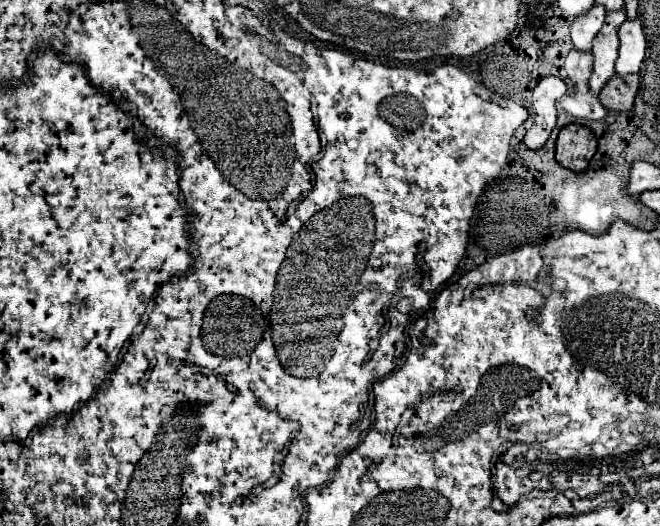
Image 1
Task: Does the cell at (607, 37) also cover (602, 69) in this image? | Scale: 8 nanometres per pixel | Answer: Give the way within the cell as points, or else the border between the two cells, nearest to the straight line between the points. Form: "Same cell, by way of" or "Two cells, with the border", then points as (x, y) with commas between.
Same cell, by way of (607, 54)

